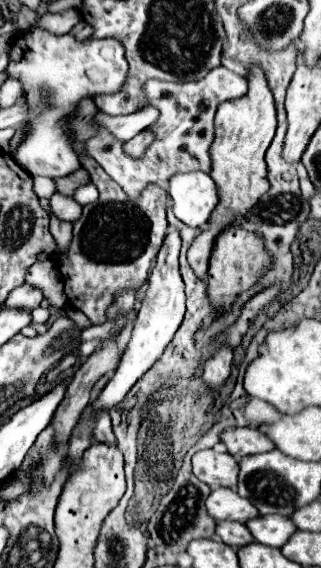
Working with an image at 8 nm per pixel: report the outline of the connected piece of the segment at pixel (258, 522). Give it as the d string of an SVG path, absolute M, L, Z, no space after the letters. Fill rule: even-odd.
M256 516L248 520L246 526L256 542L274 548L282 548L286 540L296 532L296 526L286 516Z

